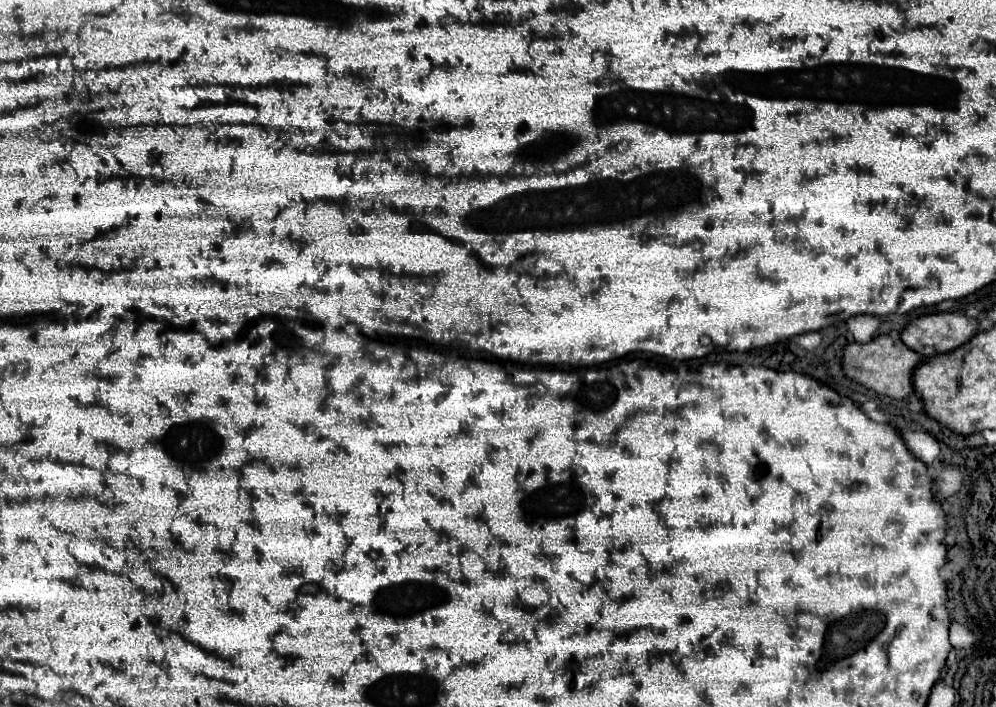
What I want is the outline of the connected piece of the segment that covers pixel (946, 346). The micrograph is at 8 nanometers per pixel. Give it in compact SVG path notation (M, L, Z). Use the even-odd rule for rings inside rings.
M929 313L913 319L903 331L901 341L917 355L929 357L953 351L977 331L977 321L963 313Z

